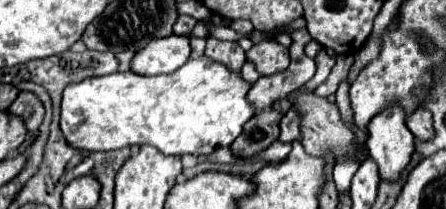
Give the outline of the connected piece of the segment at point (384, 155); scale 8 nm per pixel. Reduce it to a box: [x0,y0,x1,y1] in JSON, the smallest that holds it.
[367,104,415,180]

